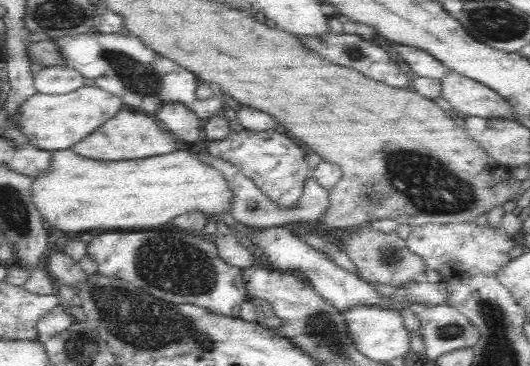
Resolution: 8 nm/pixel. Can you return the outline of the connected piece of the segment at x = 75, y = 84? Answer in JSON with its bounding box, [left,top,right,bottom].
[34,65,85,95]

